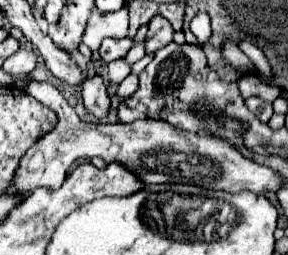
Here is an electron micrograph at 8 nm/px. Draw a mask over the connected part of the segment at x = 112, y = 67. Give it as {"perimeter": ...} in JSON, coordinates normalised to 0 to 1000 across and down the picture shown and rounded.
{"perimeter":[[[434,231],[399,235],[375,251],[378,314],[392,329],[417,329],[455,282],[455,255]]]}

